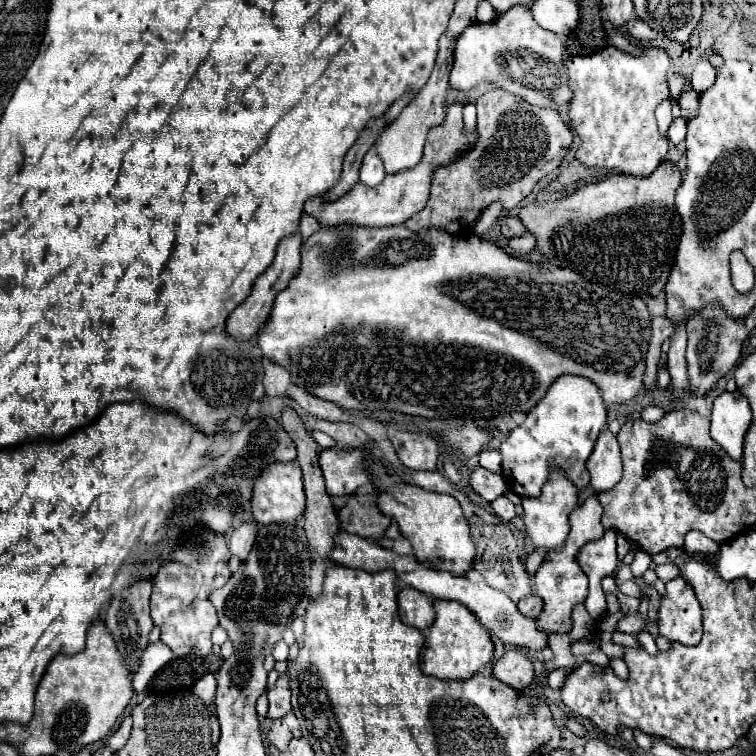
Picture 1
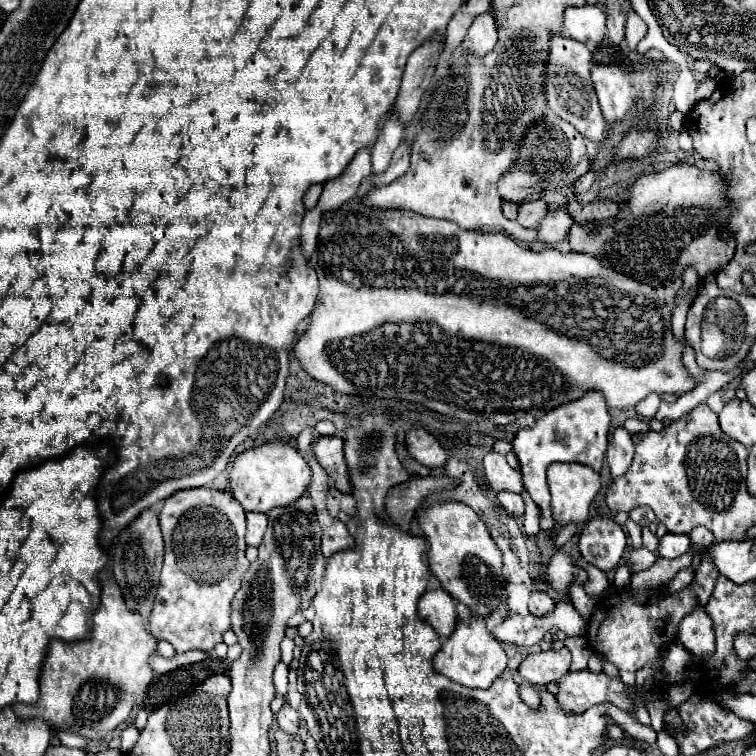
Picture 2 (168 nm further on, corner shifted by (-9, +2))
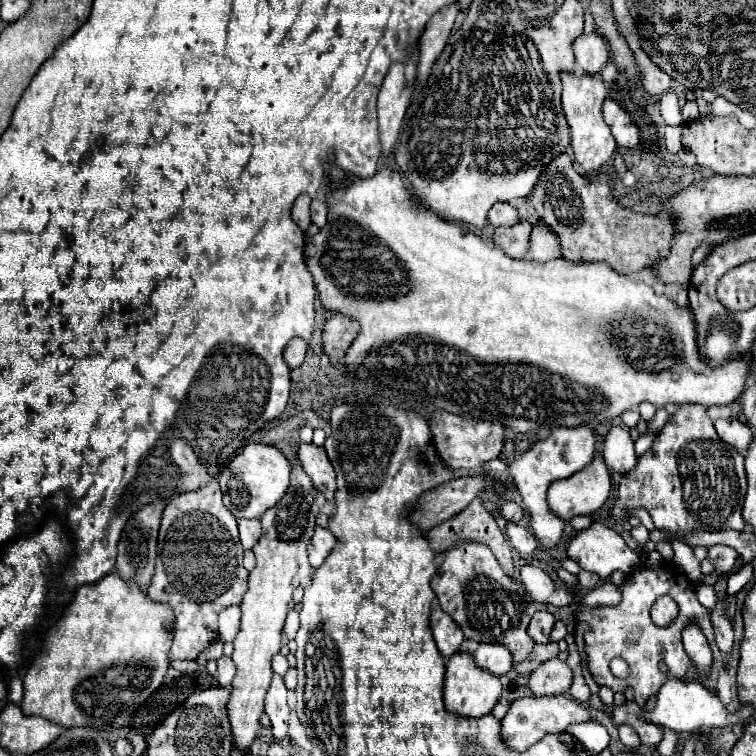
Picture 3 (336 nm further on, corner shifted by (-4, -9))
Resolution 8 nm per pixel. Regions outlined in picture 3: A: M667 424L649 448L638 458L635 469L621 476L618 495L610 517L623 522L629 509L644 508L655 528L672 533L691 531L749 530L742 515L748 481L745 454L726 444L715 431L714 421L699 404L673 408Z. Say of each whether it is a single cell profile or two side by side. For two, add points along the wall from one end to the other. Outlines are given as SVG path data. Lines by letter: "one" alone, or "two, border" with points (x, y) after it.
A: one

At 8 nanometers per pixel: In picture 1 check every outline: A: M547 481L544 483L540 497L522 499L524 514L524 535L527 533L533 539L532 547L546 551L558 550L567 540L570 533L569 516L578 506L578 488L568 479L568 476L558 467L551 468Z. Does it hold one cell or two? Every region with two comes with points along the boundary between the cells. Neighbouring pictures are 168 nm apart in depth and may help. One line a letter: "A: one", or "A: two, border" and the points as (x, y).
A: one

